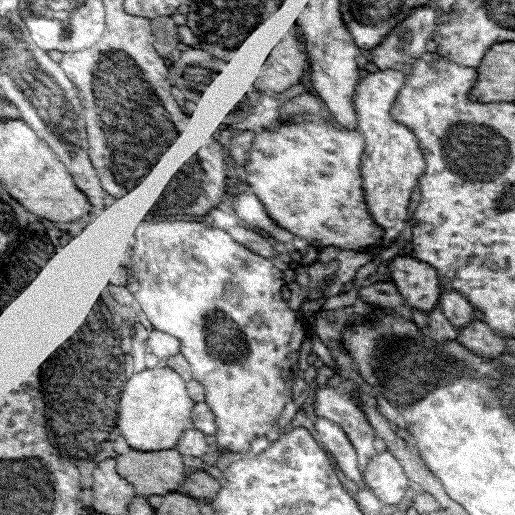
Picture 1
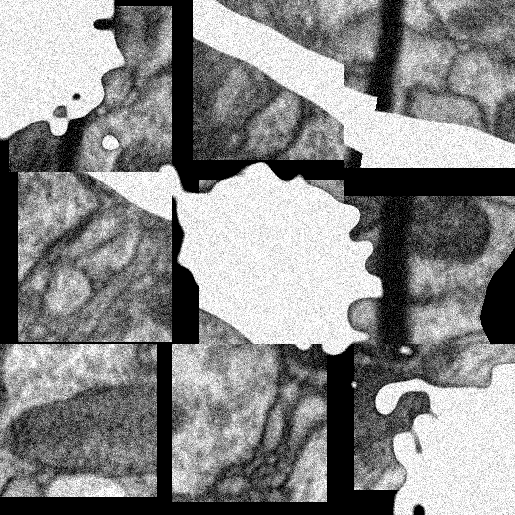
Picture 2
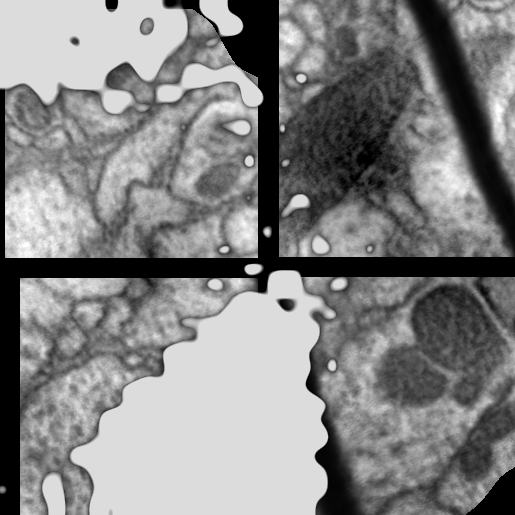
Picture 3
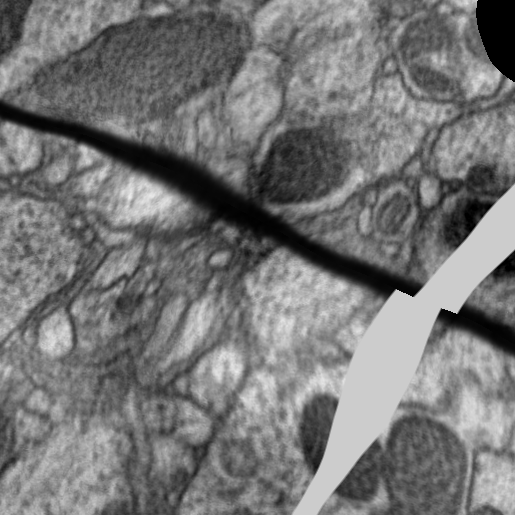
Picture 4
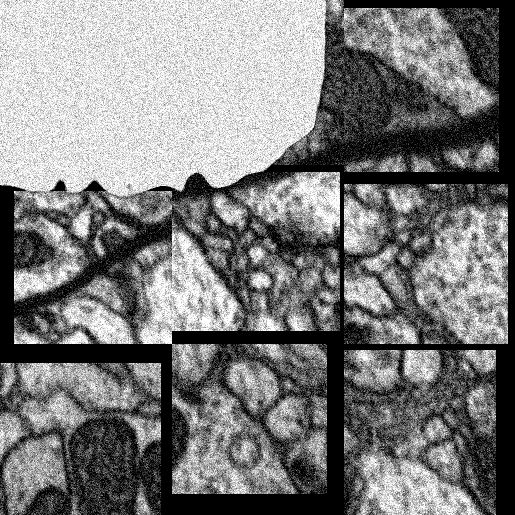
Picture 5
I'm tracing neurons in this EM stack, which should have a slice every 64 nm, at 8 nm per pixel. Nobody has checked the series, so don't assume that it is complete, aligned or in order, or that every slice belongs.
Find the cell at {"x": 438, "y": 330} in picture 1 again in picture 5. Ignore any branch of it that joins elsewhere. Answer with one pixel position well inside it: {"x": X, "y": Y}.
{"x": 322, "y": 412}

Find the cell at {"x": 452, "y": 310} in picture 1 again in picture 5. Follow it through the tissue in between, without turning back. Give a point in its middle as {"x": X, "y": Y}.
{"x": 289, "y": 421}

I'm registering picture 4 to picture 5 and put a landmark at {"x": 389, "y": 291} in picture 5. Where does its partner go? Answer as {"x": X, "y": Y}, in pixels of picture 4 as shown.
{"x": 97, "y": 264}

